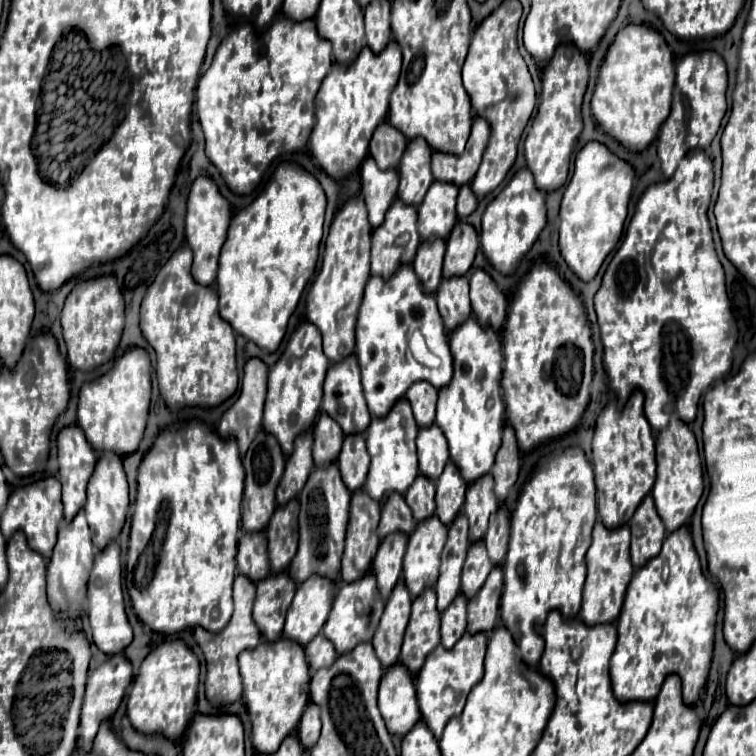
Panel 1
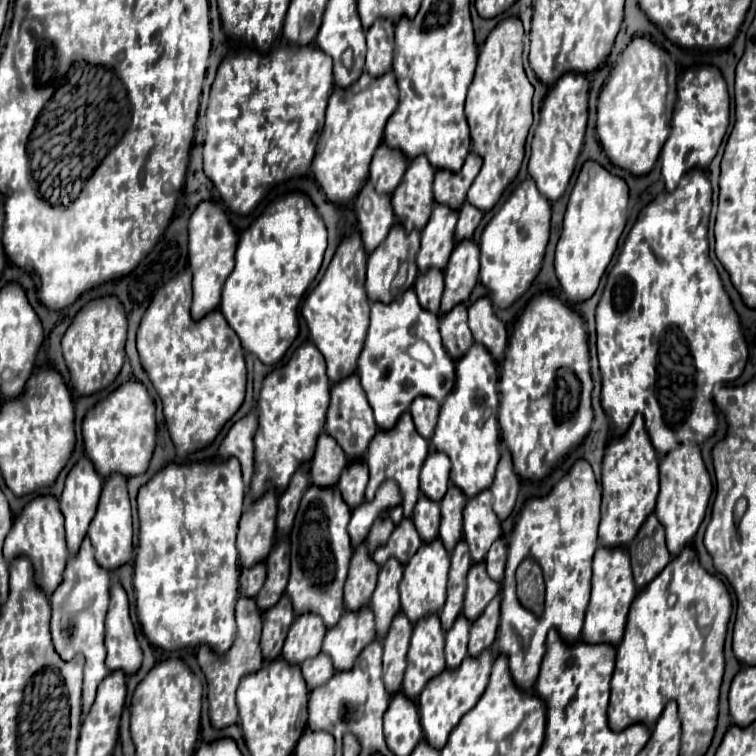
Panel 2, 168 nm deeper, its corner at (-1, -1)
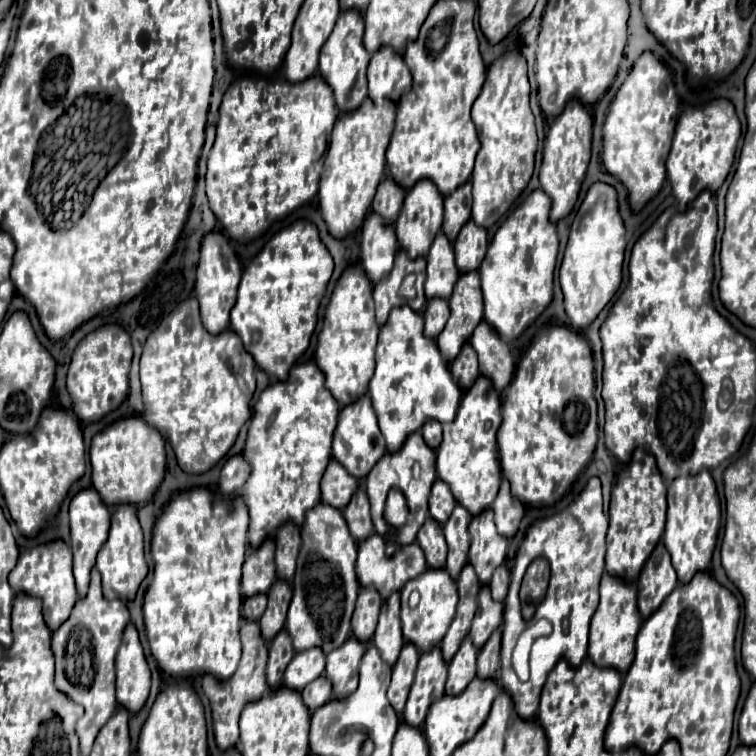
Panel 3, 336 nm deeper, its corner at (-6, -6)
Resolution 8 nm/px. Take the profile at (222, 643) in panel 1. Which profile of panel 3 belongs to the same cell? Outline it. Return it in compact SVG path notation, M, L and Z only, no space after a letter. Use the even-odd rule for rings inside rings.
M243 620L243 624L241 624L241 644L243 644L243 656L241 656L237 672L229 680L221 682L221 680L215 680L209 674L203 676L203 692L207 694L207 698L211 702L213 728L215 728L215 740L217 740L219 750L227 750L227 748L233 748L237 744L237 740L239 740L239 716L241 716L243 708L249 702L259 700L269 690L269 686L265 682L267 642L263 640L257 622Z

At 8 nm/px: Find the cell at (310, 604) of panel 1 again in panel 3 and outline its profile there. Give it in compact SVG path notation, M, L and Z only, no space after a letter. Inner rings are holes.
M321 648L297 652L285 670L283 686L301 692L309 682L323 676L323 672L325 672L325 654Z

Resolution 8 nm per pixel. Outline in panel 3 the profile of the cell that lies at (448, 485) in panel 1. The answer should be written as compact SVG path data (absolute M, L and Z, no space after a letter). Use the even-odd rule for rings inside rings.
M455 506L451 518L445 522L443 532L449 544L449 556L447 556L447 572L451 578L459 578L459 570L467 564L467 552L469 552L469 532L467 526L471 522L471 514L463 506Z

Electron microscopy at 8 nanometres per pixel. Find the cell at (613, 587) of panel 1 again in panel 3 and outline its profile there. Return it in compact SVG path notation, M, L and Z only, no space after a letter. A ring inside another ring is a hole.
M605 574L601 578L601 602L591 620L589 634L589 660L599 668L613 668L619 674L625 674L631 668L635 658L635 636L641 628L641 614L637 610L637 590L633 584L627 584L619 578Z

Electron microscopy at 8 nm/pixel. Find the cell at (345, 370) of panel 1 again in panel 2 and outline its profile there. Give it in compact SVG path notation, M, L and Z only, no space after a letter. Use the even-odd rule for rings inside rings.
M356 373L348 375L346 379L342 379L330 387L330 407L328 407L324 429L328 435L332 435L338 441L338 445L344 449L348 459L356 461L356 459L364 457L364 451L368 449L370 439L378 431L378 425L374 425L374 415L370 413L366 393L364 393L364 389L360 385L360 377Z

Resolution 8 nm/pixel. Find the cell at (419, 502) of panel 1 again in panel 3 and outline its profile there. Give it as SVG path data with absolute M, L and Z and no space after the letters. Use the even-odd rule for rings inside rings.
M427 518L421 530L417 532L417 544L425 552L427 566L445 566L447 544L443 536L443 526L433 518Z

